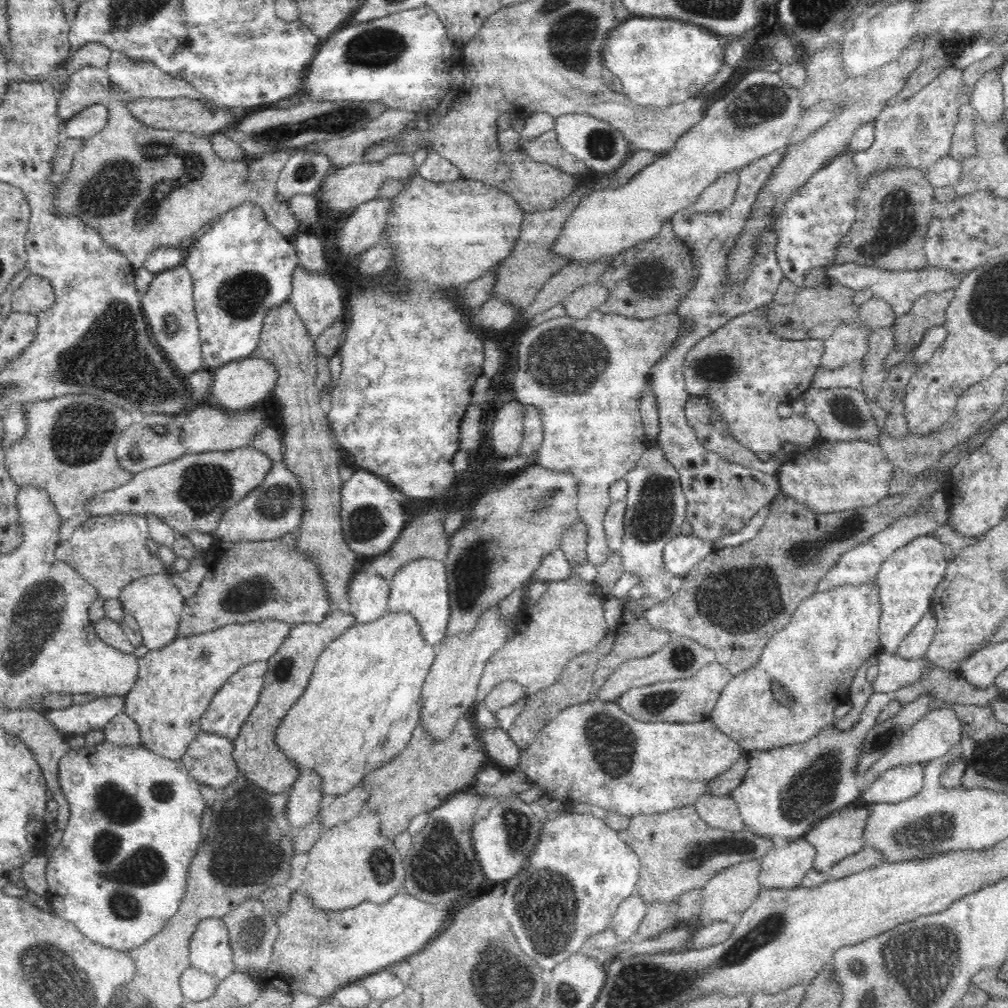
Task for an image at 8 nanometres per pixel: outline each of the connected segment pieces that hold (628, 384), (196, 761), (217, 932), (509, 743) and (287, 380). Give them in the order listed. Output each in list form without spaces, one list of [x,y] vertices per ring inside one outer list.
[[[592,310],[586,318],[580,320],[574,320],[568,315],[564,315],[560,318],[552,318],[546,322],[541,322],[538,326],[525,329],[521,338],[520,345],[518,346],[518,364],[519,369],[515,374],[513,388],[517,401],[523,405],[534,405],[540,412],[542,412],[542,424],[544,424],[544,442],[542,442],[536,457],[536,464],[554,472],[570,471],[575,476],[575,480],[578,482],[578,502],[577,511],[581,521],[587,526],[588,538],[586,545],[587,559],[590,564],[594,566],[600,566],[606,562],[610,549],[606,538],[605,528],[603,520],[609,504],[610,498],[610,486],[618,480],[624,479],[625,474],[628,474],[632,470],[640,457],[644,454],[644,451],[650,446],[651,440],[645,433],[643,420],[640,420],[640,394],[644,390],[644,384],[649,378],[649,374],[652,366],[656,364],[656,361],[660,357],[663,357],[667,350],[674,346],[674,342],[678,342],[678,338],[682,336],[683,326],[689,325],[691,322],[681,322],[679,314],[668,312],[668,314],[656,316],[651,319],[638,319],[628,318],[620,314],[604,314],[600,310]]]
[[[202,732],[188,746],[181,760],[200,784],[222,790],[239,775],[234,750],[234,741],[230,738]]]
[[[221,918],[201,920],[191,936],[191,966],[216,978],[220,984],[236,971],[228,925]]]
[[[479,724],[478,727],[479,737],[484,744],[487,755],[504,767],[516,767],[520,760],[521,750],[516,747],[507,731],[500,727],[490,729]]]
[[[290,300],[268,310],[268,316],[264,318],[264,326],[258,348],[251,354],[254,358],[263,358],[271,362],[278,371],[278,378],[273,390],[276,402],[280,404],[282,412],[282,434],[283,434],[283,458],[285,465],[295,474],[298,483],[303,490],[303,517],[295,532],[297,550],[305,554],[318,567],[327,590],[332,609],[349,612],[349,604],[344,599],[348,596],[350,582],[352,580],[352,568],[356,566],[359,555],[357,555],[346,542],[343,535],[343,524],[341,523],[341,490],[342,480],[338,475],[338,467],[343,462],[340,452],[336,448],[337,442],[331,432],[327,419],[327,413],[320,406],[321,391],[316,386],[317,362],[315,342],[310,339],[304,321],[299,317]]]

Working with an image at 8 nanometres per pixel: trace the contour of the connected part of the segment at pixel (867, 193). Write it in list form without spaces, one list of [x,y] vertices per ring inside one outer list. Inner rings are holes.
[[[892,168],[872,174],[858,194],[855,222],[836,250],[835,264],[856,262],[862,266],[878,266],[882,270],[922,270],[928,266],[925,243],[935,207],[935,188],[925,173],[916,168]]]

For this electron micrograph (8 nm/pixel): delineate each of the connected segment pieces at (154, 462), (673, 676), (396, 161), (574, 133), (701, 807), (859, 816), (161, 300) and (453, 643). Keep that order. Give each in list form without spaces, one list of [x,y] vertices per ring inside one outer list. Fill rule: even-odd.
[[[149,414],[145,417],[137,417],[137,421],[120,434],[115,449],[119,465],[136,474],[143,470],[162,466],[164,463],[175,461],[187,453],[181,443],[180,433],[184,415]]]
[[[673,636],[670,642],[657,650],[654,654],[644,658],[632,658],[627,660],[608,676],[608,681],[601,687],[597,699],[604,703],[615,703],[615,701],[626,694],[628,690],[636,687],[649,686],[656,682],[676,681],[678,678],[690,678],[694,676],[703,666],[716,661],[715,651],[702,646],[699,642],[686,636]]]
[[[406,153],[391,154],[380,162],[362,161],[341,169],[332,169],[323,178],[319,188],[321,190],[319,200],[321,203],[324,202],[324,206],[328,208],[332,216],[338,217],[344,212],[352,212],[356,207],[374,200],[380,185],[388,178],[402,181],[413,176],[416,172],[412,156]]]
[[[574,113],[558,116],[554,120],[554,131],[558,135],[557,141],[562,145],[562,149],[586,163],[591,172],[612,173],[624,164],[626,158],[631,154],[628,149],[629,142],[624,138],[622,131],[588,114]]]
[[[706,794],[700,796],[694,806],[698,817],[712,828],[732,832],[745,829],[737,802],[731,796]]]
[[[848,805],[846,808],[830,814],[808,830],[804,837],[816,849],[815,861],[813,862],[813,869],[816,872],[828,871],[840,860],[862,850],[865,846],[863,830],[866,828],[870,813],[870,806],[852,807]]]
[[[180,265],[156,275],[152,284],[148,286],[148,292],[141,298],[143,316],[147,320],[151,336],[154,336],[156,346],[160,348],[177,374],[184,378],[205,366],[193,290],[192,276],[188,268]]]
[[[492,606],[480,618],[478,628],[470,636],[468,634],[454,636],[444,642],[432,664],[432,670],[428,672],[420,700],[422,708],[420,708],[419,726],[431,736],[432,740],[448,738],[457,722],[474,709],[484,669],[492,655],[508,642],[508,633],[510,626],[514,626],[514,620],[516,618],[500,620],[498,606]]]

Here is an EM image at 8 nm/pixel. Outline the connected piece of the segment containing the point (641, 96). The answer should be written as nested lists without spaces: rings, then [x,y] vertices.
[[[628,18],[611,30],[601,56],[623,86],[622,94],[638,106],[670,106],[698,97],[700,91],[725,66],[724,46],[708,30],[677,20]]]

